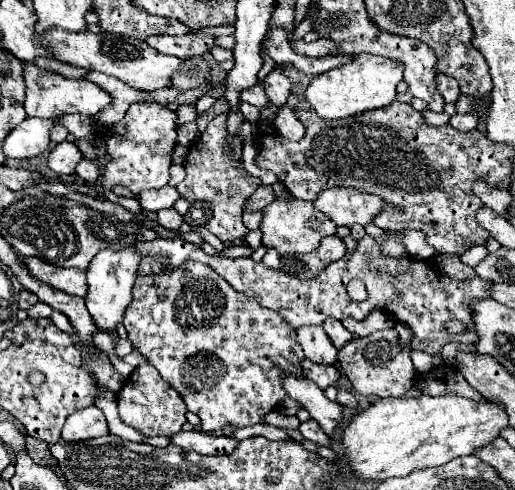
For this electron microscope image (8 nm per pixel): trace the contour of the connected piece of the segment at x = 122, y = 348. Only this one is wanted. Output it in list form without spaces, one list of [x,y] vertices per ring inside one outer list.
[[[117,331],[107,332],[115,341],[116,341],[116,356],[118,358],[124,358],[126,354],[130,354],[132,352],[132,344],[130,344],[130,340],[122,340],[122,338],[118,338]]]

